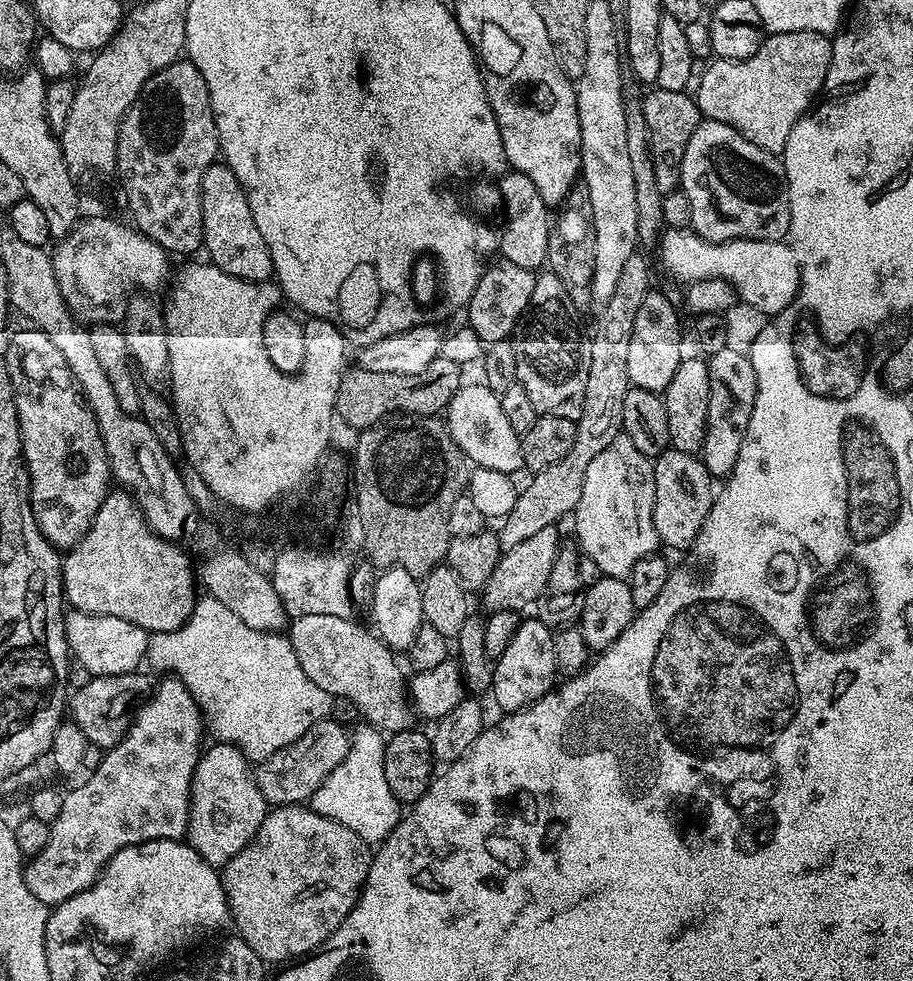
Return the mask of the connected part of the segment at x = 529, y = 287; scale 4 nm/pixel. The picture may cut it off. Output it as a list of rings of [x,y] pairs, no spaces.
[[[503,258],[489,263],[478,282],[478,290],[474,290],[466,306],[467,327],[472,328],[488,346],[499,340],[509,339],[516,331],[516,326],[520,323],[526,306],[530,306],[530,294],[534,294],[536,278],[537,273],[533,269],[514,266],[514,262]]]

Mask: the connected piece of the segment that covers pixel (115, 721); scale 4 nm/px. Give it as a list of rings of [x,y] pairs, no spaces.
[[[137,670],[113,676],[94,676],[85,687],[71,693],[66,704],[71,723],[77,724],[82,734],[86,734],[89,744],[97,744],[107,750],[113,748],[128,733],[138,701],[150,692],[148,680],[142,673],[143,671]]]

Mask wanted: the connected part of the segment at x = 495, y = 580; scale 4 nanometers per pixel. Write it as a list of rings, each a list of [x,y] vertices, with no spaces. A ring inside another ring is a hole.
[[[553,526],[546,530],[538,530],[538,534],[526,538],[526,542],[521,542],[518,546],[514,546],[514,550],[501,555],[482,589],[484,604],[488,607],[489,613],[498,610],[510,610],[519,613],[520,608],[526,607],[527,604],[528,607],[535,605],[544,592],[546,582],[550,578],[550,570],[554,570],[558,550],[562,547],[558,529],[559,527]]]

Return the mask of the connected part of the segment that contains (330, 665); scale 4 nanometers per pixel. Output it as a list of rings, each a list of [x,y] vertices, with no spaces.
[[[307,615],[293,619],[288,637],[306,676],[329,696],[349,698],[361,717],[386,734],[407,731],[414,714],[408,699],[408,682],[400,672],[395,655],[380,638],[352,618]]]

